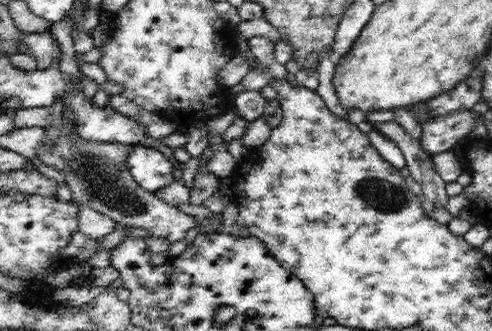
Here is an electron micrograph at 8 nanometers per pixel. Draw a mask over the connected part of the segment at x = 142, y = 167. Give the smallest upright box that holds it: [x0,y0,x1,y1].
[128,145,174,192]

